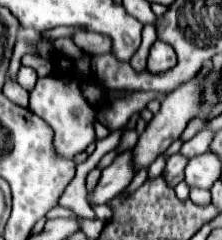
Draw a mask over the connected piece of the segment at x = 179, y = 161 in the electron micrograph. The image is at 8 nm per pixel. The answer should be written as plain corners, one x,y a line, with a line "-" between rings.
175,153
169,157
165,171
163,171
163,179
167,181
169,187
175,187
179,181
183,181
183,169
187,165
187,159
183,159
183,155

